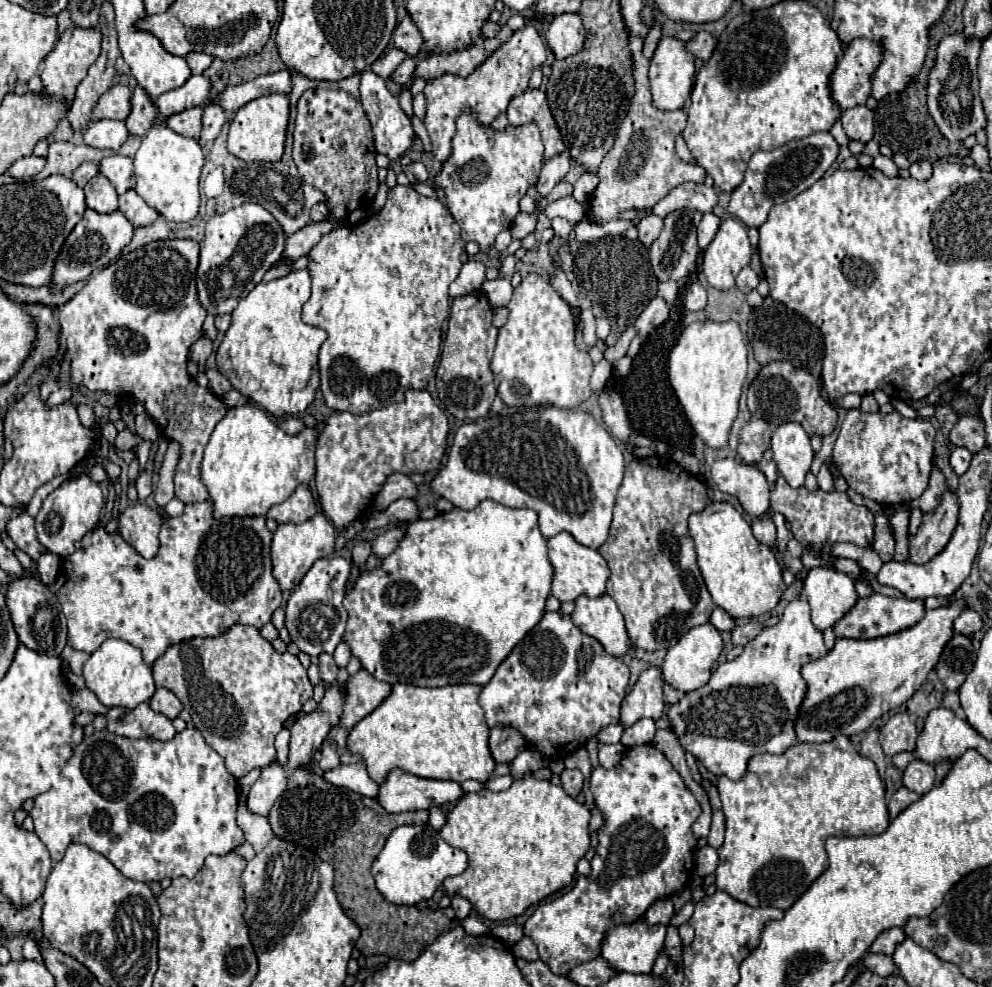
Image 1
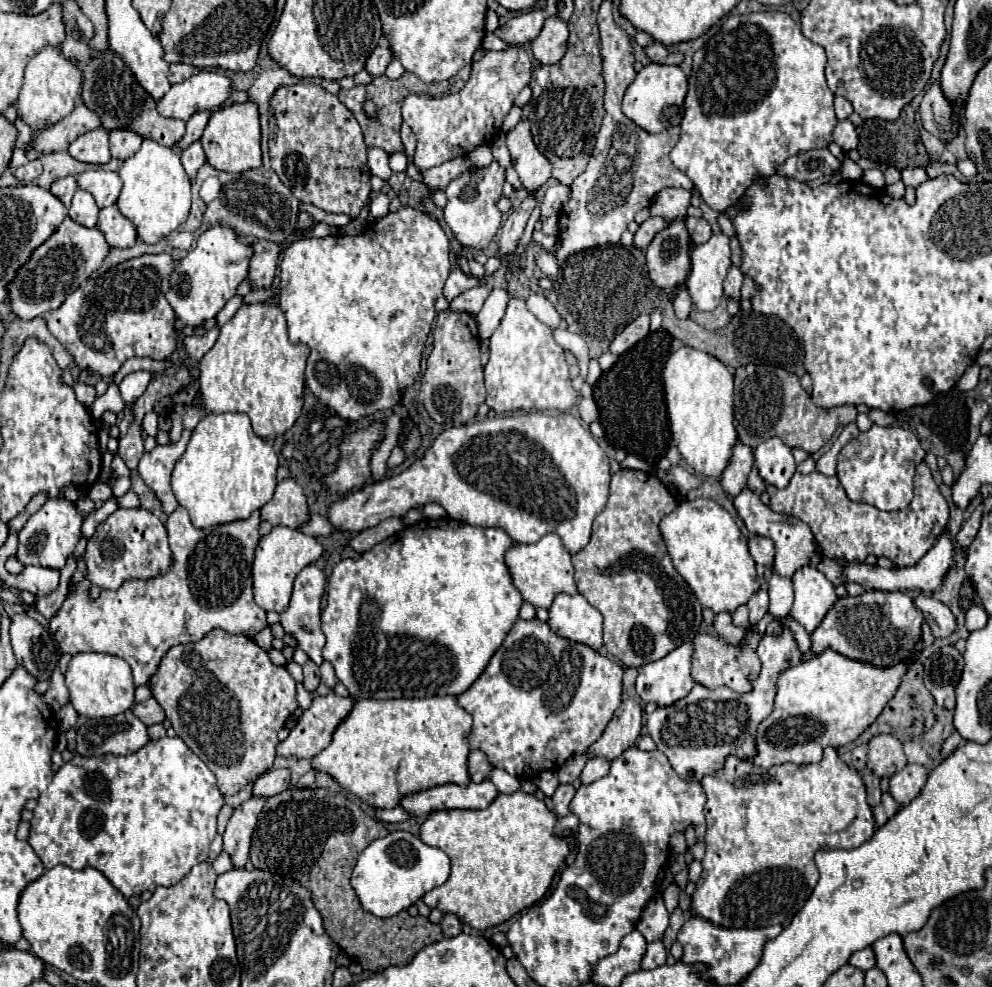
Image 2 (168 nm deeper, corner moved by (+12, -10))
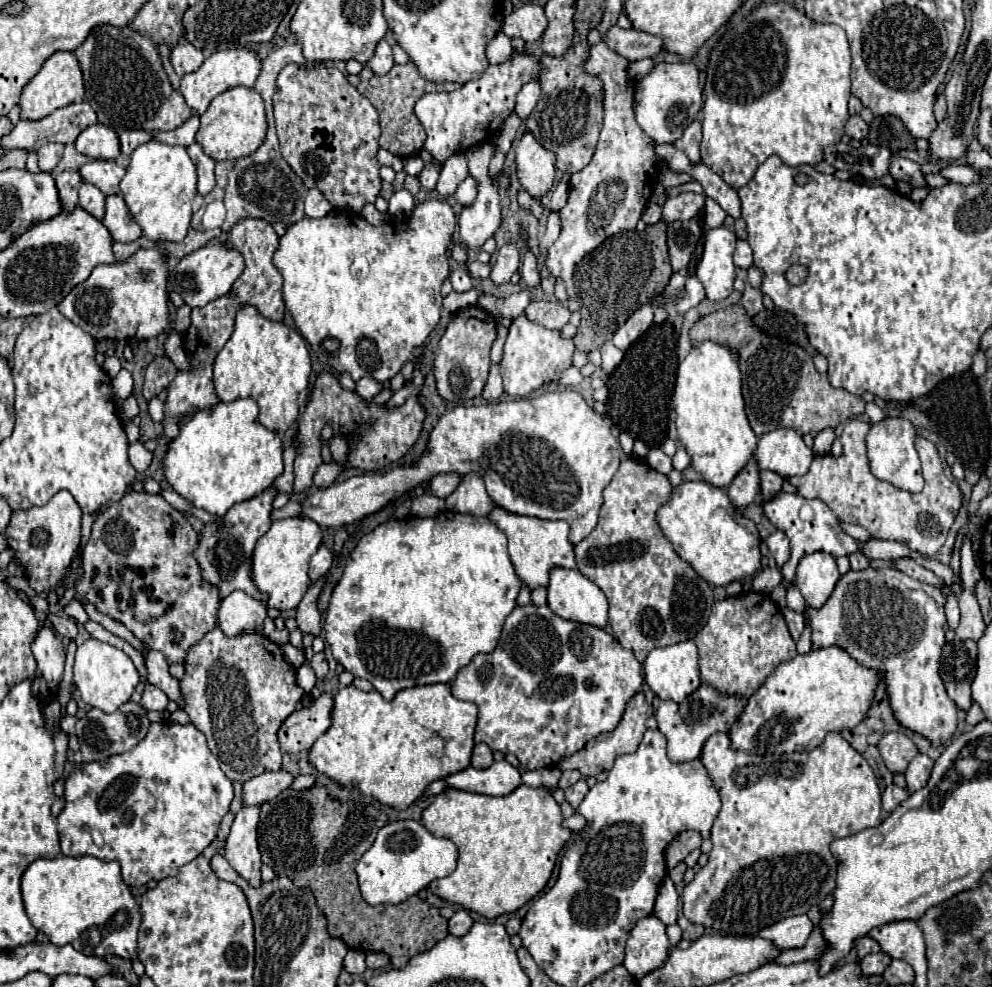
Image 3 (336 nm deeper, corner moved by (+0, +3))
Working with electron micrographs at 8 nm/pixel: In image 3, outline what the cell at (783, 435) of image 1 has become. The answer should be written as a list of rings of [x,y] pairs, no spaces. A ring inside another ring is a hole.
[[[774,429],[760,437],[754,459],[760,469],[770,469],[782,477],[794,477],[808,471],[814,453],[794,429]]]

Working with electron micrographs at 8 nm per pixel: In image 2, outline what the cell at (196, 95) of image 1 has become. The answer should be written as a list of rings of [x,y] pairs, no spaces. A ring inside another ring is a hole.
[[[202,70],[188,80],[174,84],[158,102],[158,112],[168,118],[188,120],[198,110],[222,104],[230,94],[230,80],[224,74]]]

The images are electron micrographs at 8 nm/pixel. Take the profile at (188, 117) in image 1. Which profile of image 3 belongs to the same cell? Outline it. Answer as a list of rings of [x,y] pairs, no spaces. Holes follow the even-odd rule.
[[[96,27],[90,37],[76,49],[76,57],[84,75],[86,101],[94,107],[98,123],[114,127],[114,131],[118,133],[126,129],[170,131],[182,125],[192,115],[182,95],[172,89],[156,45],[130,27]],[[152,53],[154,75],[150,75]]]

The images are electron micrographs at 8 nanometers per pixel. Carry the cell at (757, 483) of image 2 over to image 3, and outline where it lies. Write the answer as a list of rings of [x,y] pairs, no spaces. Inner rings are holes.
[[[760,471],[760,495],[762,501],[770,501],[776,493],[782,491],[784,479],[774,471]]]

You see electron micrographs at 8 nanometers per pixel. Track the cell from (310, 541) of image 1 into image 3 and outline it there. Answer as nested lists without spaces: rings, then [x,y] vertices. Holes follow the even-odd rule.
[[[280,519],[270,525],[270,529],[258,539],[252,555],[252,581],[258,591],[268,595],[266,607],[274,607],[278,611],[298,607],[304,597],[310,579],[308,579],[308,561],[316,553],[322,543],[320,527],[310,519]]]

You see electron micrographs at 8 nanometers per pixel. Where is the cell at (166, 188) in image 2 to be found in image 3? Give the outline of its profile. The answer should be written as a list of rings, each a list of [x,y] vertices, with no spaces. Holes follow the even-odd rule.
[[[154,139],[140,145],[130,157],[120,189],[130,215],[142,227],[144,237],[154,243],[182,241],[186,237],[192,219],[192,201],[196,197],[196,167],[184,147],[166,145]]]

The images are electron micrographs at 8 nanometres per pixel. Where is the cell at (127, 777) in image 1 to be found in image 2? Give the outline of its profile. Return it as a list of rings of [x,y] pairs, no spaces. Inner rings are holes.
[[[164,736],[160,740],[150,740],[144,748],[140,748],[134,754],[128,754],[128,756],[104,754],[104,756],[90,756],[88,758],[88,756],[76,754],[72,760],[64,762],[56,770],[52,784],[38,798],[38,804],[34,808],[34,816],[30,820],[30,836],[28,836],[28,842],[34,848],[34,852],[38,854],[38,858],[42,860],[42,864],[44,864],[46,870],[54,868],[56,864],[66,864],[66,866],[70,866],[74,870],[82,870],[82,868],[92,866],[92,868],[100,870],[124,894],[124,898],[130,898],[130,896],[140,896],[144,890],[152,890],[154,892],[158,886],[174,886],[196,864],[208,860],[210,844],[212,844],[212,840],[216,836],[216,816],[218,816],[222,804],[224,804],[224,796],[220,794],[220,790],[216,786],[216,778],[210,772],[210,768],[184,744],[182,738],[178,738],[178,736],[168,738],[168,736]]]

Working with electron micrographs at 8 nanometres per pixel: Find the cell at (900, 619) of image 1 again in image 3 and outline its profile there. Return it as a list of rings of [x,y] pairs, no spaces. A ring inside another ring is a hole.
[[[868,567],[842,575],[828,601],[818,609],[808,607],[806,611],[812,629],[812,649],[836,645],[864,667],[876,669],[886,683],[894,719],[902,727],[930,739],[934,747],[950,741],[958,727],[958,709],[946,695],[940,679],[940,655],[946,643],[944,633],[948,631],[944,605],[942,585],[910,579],[890,567]]]

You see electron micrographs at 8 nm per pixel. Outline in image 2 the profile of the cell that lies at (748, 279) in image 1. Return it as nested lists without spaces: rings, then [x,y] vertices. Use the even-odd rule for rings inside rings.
[[[732,266],[730,268],[730,272],[728,272],[728,276],[726,276],[726,280],[724,280],[724,294],[728,296],[728,298],[734,298],[734,300],[740,300],[740,286],[742,286],[742,272],[736,268],[736,266]]]

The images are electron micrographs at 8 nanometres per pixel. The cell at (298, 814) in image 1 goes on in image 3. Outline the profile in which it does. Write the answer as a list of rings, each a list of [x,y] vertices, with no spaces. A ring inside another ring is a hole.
[[[316,785],[306,791],[286,789],[260,807],[258,847],[262,863],[272,867],[276,875],[286,875],[298,887],[312,891],[318,909],[326,915],[330,935],[342,939],[348,949],[382,951],[390,955],[396,969],[402,969],[414,955],[428,951],[448,935],[448,921],[434,905],[416,895],[398,907],[372,907],[362,899],[354,867],[386,823],[388,817],[378,811],[376,803],[338,803],[328,797],[324,787]]]

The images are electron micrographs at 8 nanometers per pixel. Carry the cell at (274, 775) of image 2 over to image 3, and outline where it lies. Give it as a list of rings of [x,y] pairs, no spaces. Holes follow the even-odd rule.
[[[286,771],[262,773],[242,785],[242,805],[264,805],[292,785],[294,777]]]

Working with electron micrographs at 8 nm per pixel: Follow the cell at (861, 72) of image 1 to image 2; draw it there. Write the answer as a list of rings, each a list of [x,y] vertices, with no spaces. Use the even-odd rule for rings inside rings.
[[[836,96],[834,98],[834,106],[836,106],[838,120],[844,120],[844,118],[848,118],[852,114],[852,104],[846,102],[846,98],[842,98],[842,96]]]

